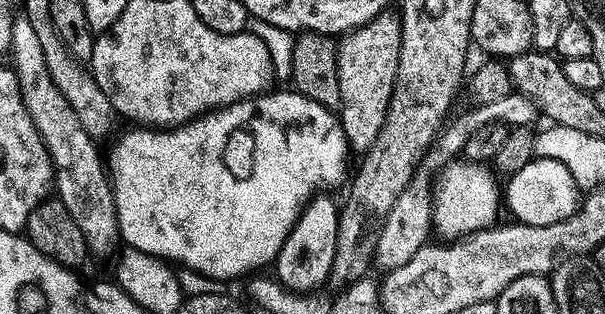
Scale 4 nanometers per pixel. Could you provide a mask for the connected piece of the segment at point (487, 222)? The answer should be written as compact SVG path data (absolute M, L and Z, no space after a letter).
M450 159L449 165L441 172L437 185L433 188L433 208L431 207L431 226L446 241L459 241L473 233L494 227L498 223L497 211L501 208L501 192L497 180L484 168L484 163L472 159Z

